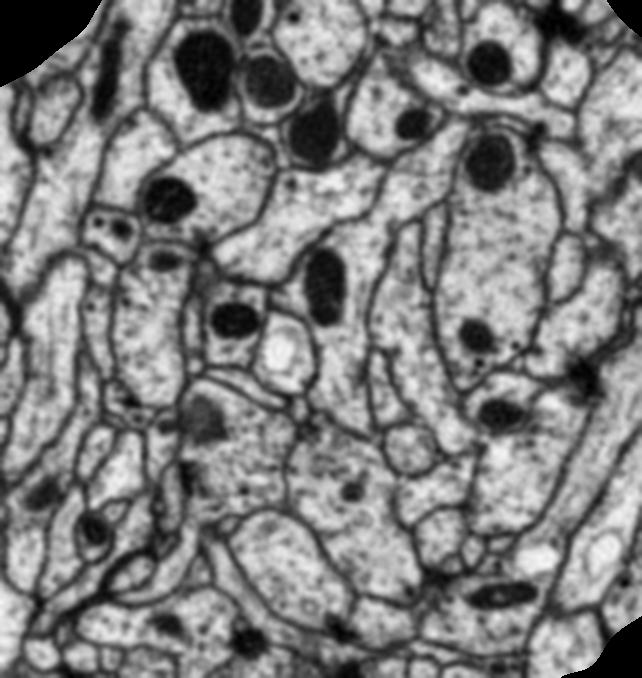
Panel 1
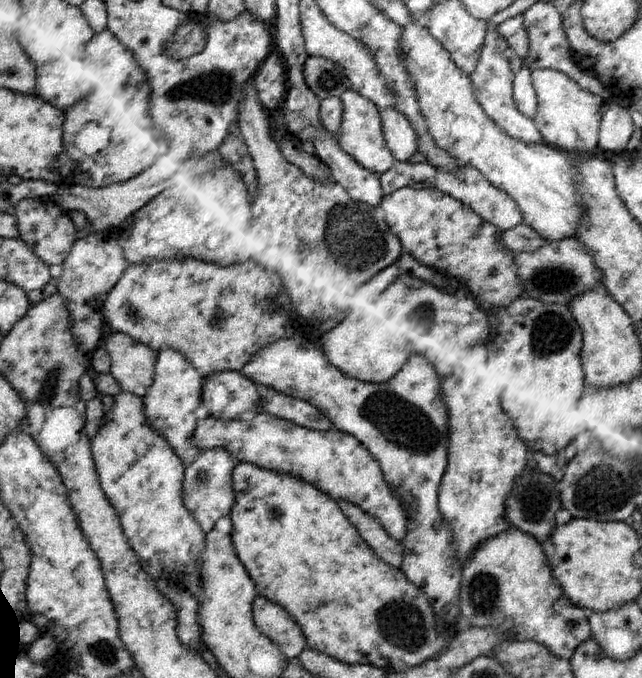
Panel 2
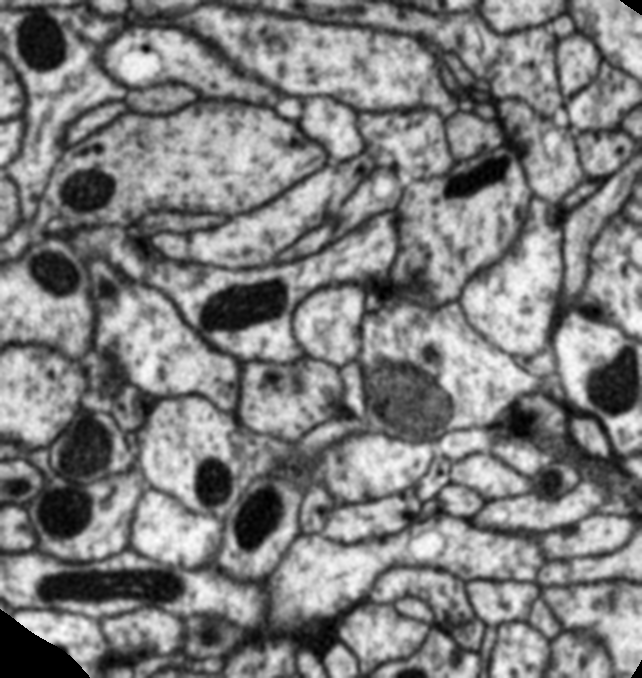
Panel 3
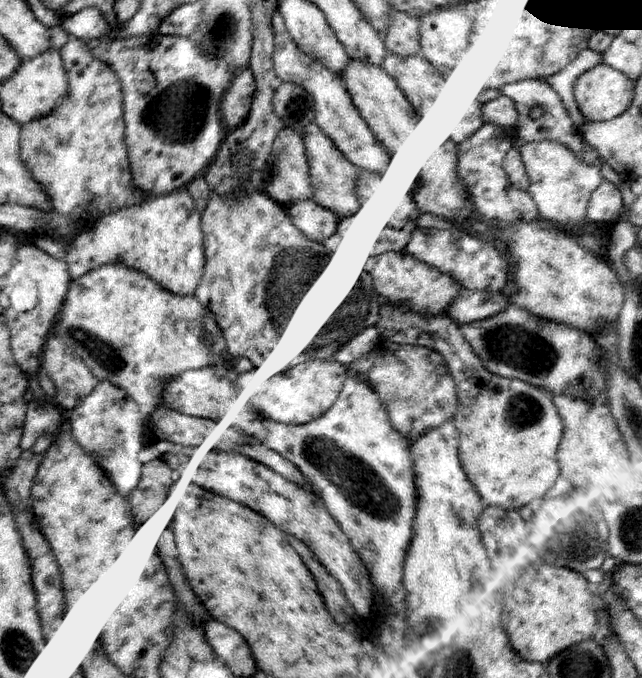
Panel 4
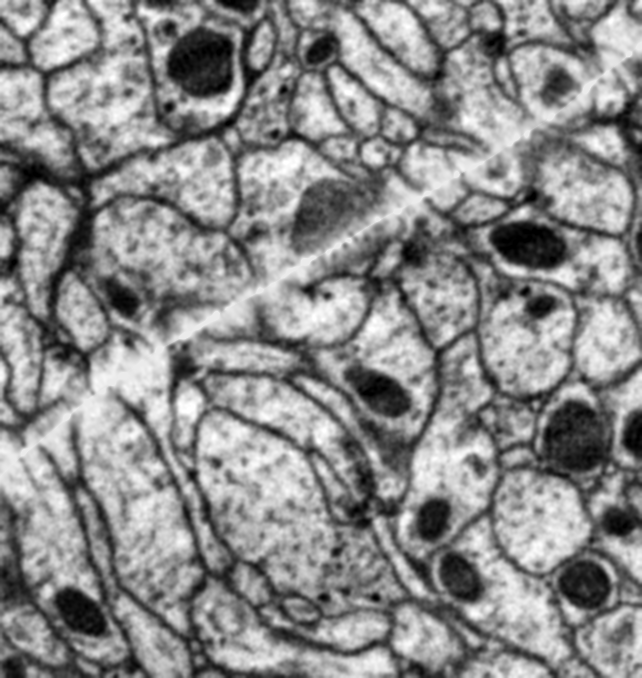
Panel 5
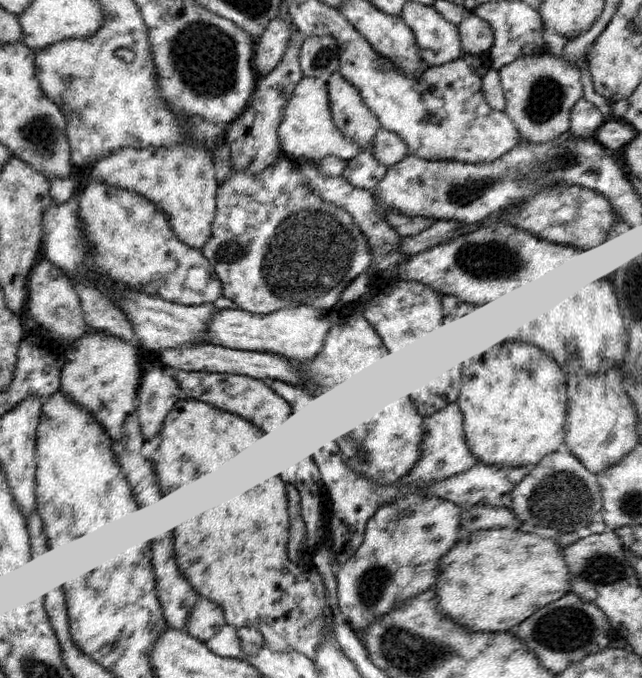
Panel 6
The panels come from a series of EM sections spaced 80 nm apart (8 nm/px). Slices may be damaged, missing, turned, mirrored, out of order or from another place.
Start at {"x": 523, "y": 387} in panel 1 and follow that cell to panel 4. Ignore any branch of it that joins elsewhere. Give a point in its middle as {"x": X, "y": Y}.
{"x": 146, "y": 503}

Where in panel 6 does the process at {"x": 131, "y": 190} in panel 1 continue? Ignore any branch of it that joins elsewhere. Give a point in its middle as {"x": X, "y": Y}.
{"x": 600, "y": 428}

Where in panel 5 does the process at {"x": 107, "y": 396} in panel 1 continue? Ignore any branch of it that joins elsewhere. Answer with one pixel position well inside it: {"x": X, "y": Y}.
{"x": 375, "y": 153}

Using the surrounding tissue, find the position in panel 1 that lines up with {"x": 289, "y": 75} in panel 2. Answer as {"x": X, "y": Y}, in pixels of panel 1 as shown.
{"x": 113, "y": 566}

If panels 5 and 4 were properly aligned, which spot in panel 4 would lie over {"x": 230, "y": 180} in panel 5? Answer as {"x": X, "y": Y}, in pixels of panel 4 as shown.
{"x": 199, "y": 242}

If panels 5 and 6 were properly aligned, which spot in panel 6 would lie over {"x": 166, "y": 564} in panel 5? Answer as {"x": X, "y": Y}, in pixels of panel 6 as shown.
{"x": 122, "y": 613}

